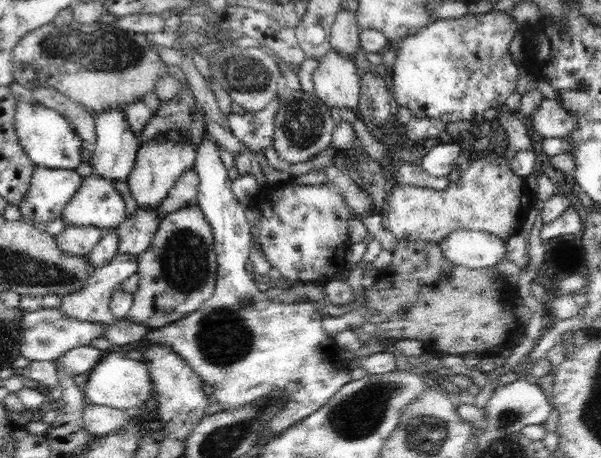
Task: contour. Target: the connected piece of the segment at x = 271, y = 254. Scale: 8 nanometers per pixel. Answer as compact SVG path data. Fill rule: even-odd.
M332 181L320 185L267 182L253 204L261 216L256 223L259 250L284 279L325 286L345 269L345 255L352 244L347 231L351 208Z

